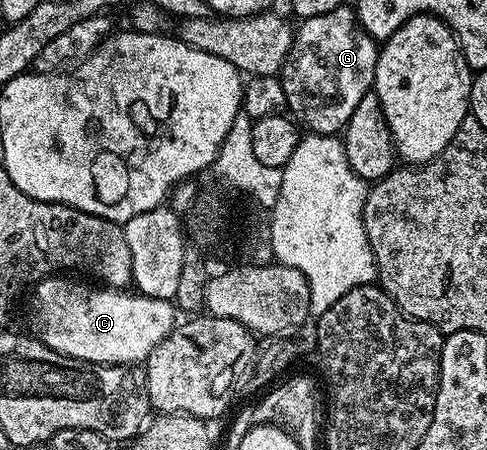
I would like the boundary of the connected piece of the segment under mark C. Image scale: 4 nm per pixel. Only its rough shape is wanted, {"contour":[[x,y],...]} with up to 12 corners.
{"contour":[[57,273],[31,334],[87,363],[140,365],[177,326],[167,299]]}

